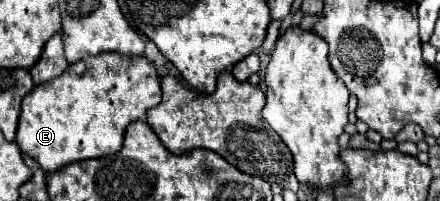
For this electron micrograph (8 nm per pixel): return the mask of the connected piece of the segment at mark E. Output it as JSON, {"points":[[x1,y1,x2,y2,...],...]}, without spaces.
{"points":[[102,53,82,59,58,75,58,79,36,85,26,99,22,99,22,111,16,131,16,143,22,153,40,163,46,173,54,173,64,165,86,161,94,157,114,155,122,149,124,131,132,121,144,119,146,111,160,103,160,81,154,65,146,57,126,57,118,53]]}

